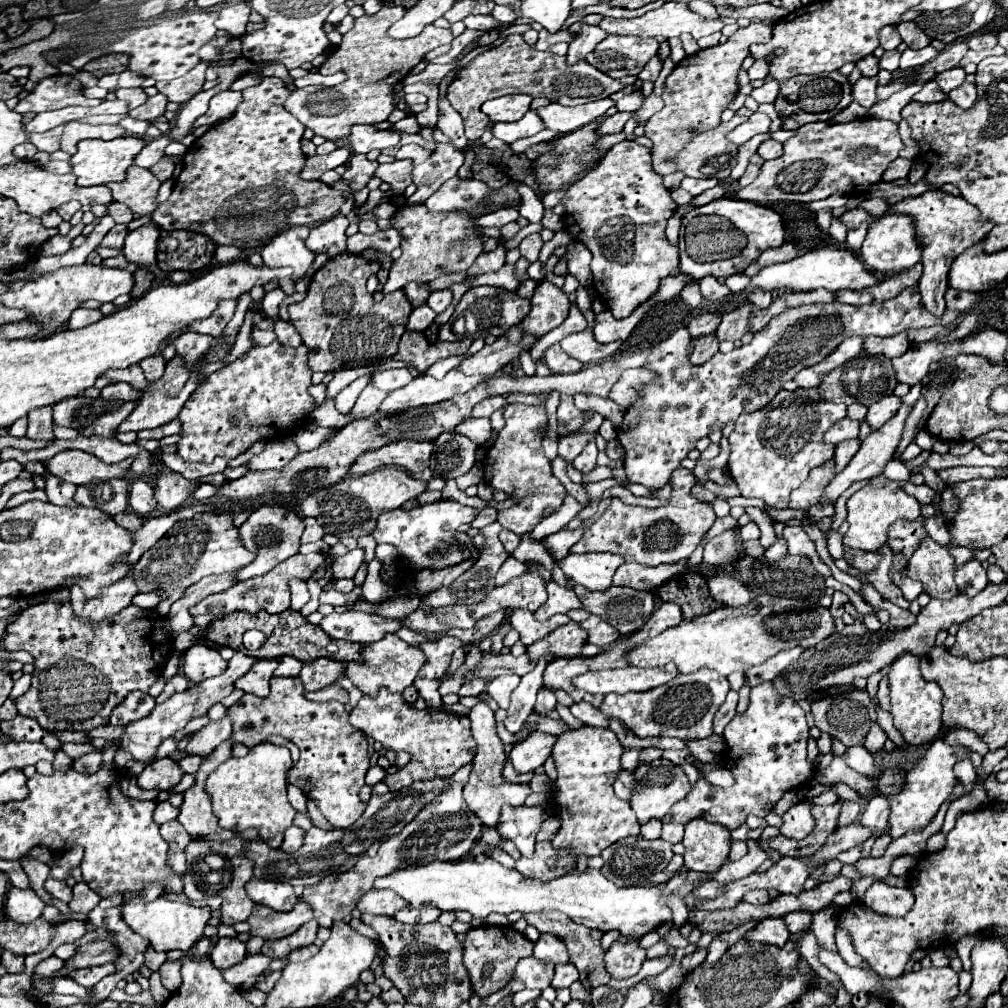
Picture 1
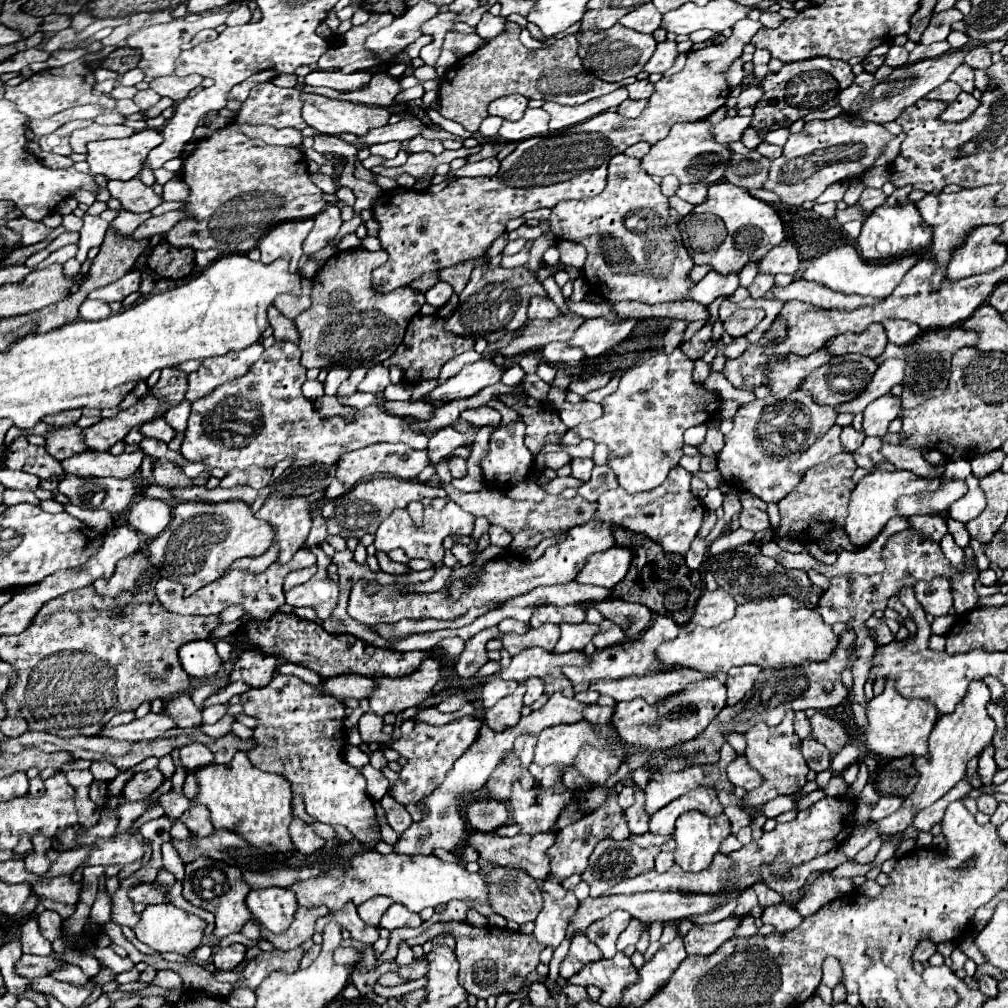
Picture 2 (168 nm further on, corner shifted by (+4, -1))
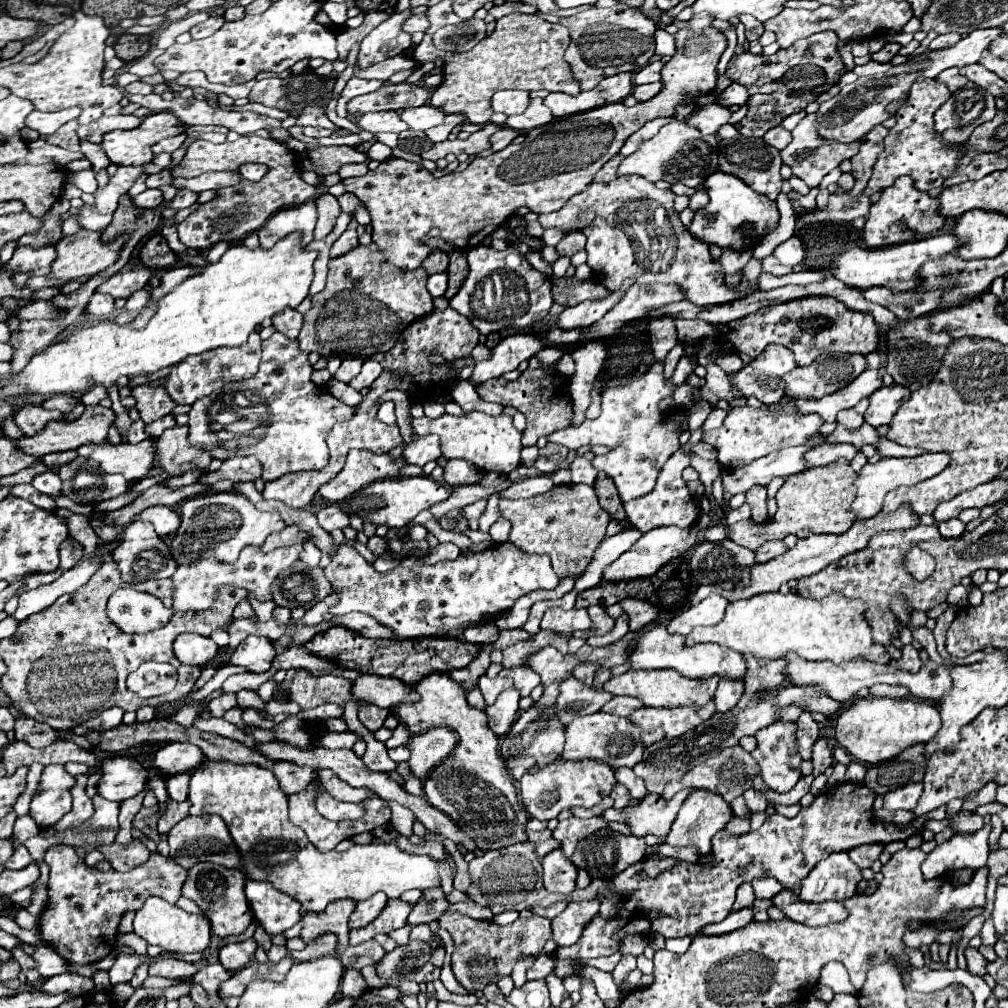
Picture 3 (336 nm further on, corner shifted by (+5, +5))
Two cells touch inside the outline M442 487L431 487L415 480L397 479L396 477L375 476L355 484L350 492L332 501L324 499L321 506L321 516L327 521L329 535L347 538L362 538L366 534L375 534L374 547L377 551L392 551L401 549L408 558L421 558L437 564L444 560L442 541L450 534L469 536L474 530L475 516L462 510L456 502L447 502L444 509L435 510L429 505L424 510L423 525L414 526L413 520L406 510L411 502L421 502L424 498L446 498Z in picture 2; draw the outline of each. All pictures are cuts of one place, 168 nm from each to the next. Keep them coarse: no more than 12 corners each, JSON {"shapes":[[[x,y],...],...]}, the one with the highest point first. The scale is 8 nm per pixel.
{"shapes":[[[375,476],[320,514],[329,535],[374,535],[392,512],[446,497],[417,479]],[[449,501],[423,508],[421,527],[406,509],[375,532],[377,551],[442,562],[442,541],[469,536],[475,516]]]}

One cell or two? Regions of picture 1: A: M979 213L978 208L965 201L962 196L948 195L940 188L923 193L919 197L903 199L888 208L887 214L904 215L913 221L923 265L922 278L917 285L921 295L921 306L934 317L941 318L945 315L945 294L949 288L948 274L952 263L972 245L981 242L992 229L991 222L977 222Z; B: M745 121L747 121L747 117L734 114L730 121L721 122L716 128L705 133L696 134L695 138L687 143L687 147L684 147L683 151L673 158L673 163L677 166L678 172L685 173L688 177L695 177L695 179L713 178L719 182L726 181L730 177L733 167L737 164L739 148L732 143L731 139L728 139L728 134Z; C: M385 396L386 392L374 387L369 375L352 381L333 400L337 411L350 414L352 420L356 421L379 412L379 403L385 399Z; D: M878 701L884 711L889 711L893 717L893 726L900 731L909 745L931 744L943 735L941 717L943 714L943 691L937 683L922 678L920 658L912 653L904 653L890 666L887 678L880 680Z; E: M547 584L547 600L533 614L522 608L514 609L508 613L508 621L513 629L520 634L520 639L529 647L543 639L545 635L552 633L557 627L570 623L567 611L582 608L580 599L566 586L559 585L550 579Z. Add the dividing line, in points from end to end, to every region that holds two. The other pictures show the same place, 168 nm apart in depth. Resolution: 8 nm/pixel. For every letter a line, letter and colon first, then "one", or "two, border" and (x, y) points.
A: one
B: one
C: two, border (370, 382), (359, 393), (349, 413)
D: two, border (887, 677), (890, 700), (889, 712)
E: two, border (533, 614), (540, 620), (544, 620), (556, 613), (566, 614)

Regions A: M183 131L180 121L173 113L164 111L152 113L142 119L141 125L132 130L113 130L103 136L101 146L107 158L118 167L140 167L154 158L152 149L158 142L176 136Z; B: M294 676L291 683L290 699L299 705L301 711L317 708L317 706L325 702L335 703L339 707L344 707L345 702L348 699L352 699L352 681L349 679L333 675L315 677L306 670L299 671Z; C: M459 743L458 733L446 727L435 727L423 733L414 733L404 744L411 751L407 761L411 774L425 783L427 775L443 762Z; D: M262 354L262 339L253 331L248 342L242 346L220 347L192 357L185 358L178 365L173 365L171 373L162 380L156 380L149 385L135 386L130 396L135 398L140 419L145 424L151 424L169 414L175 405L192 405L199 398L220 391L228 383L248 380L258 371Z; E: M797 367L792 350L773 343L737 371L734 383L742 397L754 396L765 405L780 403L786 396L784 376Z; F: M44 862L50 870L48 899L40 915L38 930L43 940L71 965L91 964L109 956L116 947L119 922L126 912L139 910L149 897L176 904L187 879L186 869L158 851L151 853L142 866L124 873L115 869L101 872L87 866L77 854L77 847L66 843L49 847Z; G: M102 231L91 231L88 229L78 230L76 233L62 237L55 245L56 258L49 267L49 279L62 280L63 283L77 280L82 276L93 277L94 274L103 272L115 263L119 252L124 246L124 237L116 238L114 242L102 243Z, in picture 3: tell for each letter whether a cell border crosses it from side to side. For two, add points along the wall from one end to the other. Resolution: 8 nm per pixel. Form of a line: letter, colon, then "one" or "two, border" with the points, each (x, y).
A: one
B: one
C: one
D: two, border (149, 384), (153, 386), (160, 383), (176, 404)
E: one
F: one
G: one

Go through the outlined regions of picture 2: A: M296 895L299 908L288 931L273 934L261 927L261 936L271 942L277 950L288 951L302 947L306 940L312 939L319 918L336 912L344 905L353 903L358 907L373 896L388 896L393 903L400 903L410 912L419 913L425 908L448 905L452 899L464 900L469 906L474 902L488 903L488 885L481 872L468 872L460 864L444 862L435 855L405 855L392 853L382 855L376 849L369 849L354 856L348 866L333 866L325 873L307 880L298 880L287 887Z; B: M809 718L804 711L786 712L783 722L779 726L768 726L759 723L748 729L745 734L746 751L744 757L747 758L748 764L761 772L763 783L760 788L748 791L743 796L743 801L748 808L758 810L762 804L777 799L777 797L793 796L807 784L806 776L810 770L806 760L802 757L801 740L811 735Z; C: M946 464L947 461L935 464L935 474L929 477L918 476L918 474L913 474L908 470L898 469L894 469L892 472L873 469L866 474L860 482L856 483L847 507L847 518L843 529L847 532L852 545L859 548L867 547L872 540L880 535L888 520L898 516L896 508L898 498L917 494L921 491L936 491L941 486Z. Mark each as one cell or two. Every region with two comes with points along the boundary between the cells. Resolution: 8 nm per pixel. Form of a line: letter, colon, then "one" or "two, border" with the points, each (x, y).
A: two, border (299, 907), (325, 906), (330, 911)
B: two, border (795, 713), (793, 716), (793, 731), (800, 740)
C: one

